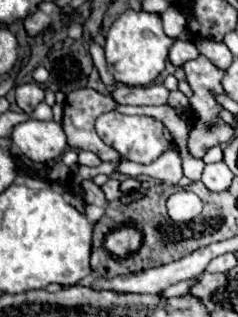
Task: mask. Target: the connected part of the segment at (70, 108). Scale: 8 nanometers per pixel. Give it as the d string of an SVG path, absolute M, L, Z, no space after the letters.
M78 89L66 95L64 121L62 127L72 149L84 149L96 153L102 161L118 161L116 149L108 147L96 133L94 121L98 115L116 109L116 101L110 95L98 93L94 89Z

